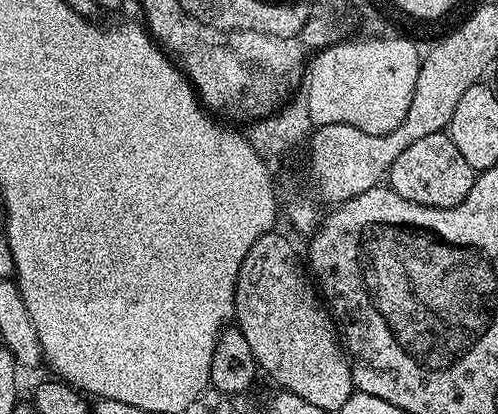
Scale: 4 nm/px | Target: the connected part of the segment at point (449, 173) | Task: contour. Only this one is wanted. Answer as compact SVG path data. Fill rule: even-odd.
M442 132L423 136L423 140L415 140L411 148L399 152L395 164L391 164L389 169L387 185L408 202L431 208L451 208L463 201L467 192L471 192L476 179L477 174L471 164L463 160L459 148L455 148L448 133Z

